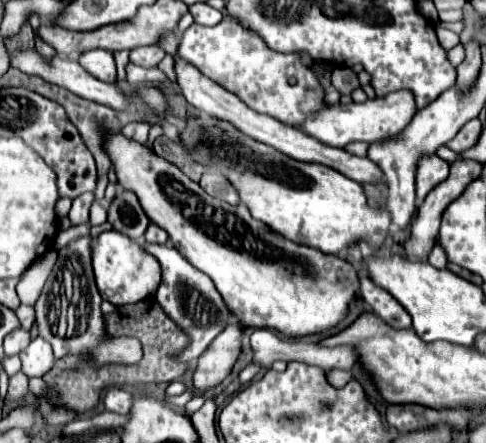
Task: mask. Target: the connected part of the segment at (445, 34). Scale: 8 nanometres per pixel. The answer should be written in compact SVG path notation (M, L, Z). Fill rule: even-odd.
M437 29L437 37L439 37L439 43L445 51L453 49L455 45L459 45L459 35L449 31L449 29Z

